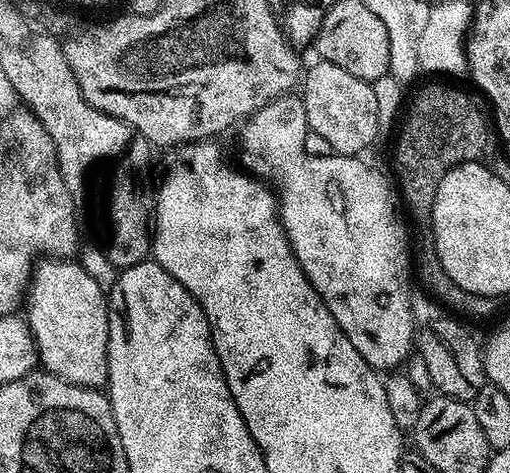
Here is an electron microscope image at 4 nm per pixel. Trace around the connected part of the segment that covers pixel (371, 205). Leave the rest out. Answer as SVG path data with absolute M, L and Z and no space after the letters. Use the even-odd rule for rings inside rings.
M293 94L281 95L265 103L241 124L240 130L246 163L251 167L247 168L276 192L282 227L286 230L290 248L308 281L316 293L320 293L332 317L336 317L336 325L340 325L348 341L356 345L356 353L360 353L375 371L390 373L401 368L398 366L416 347L414 307L410 304L412 255L406 252L406 227L398 216L395 192L394 195L390 192L385 177L373 171L362 157L337 153L309 155L306 152L306 110L301 98Z

